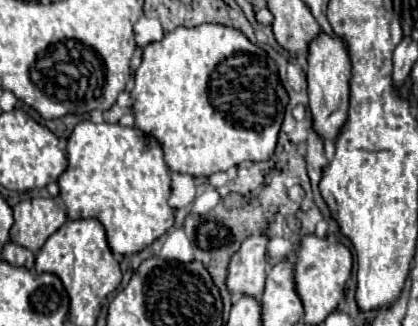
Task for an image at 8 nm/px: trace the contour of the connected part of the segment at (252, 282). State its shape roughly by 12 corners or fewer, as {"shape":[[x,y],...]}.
{"shape":[[265,234],[233,254],[227,286],[261,298],[269,264]]}

